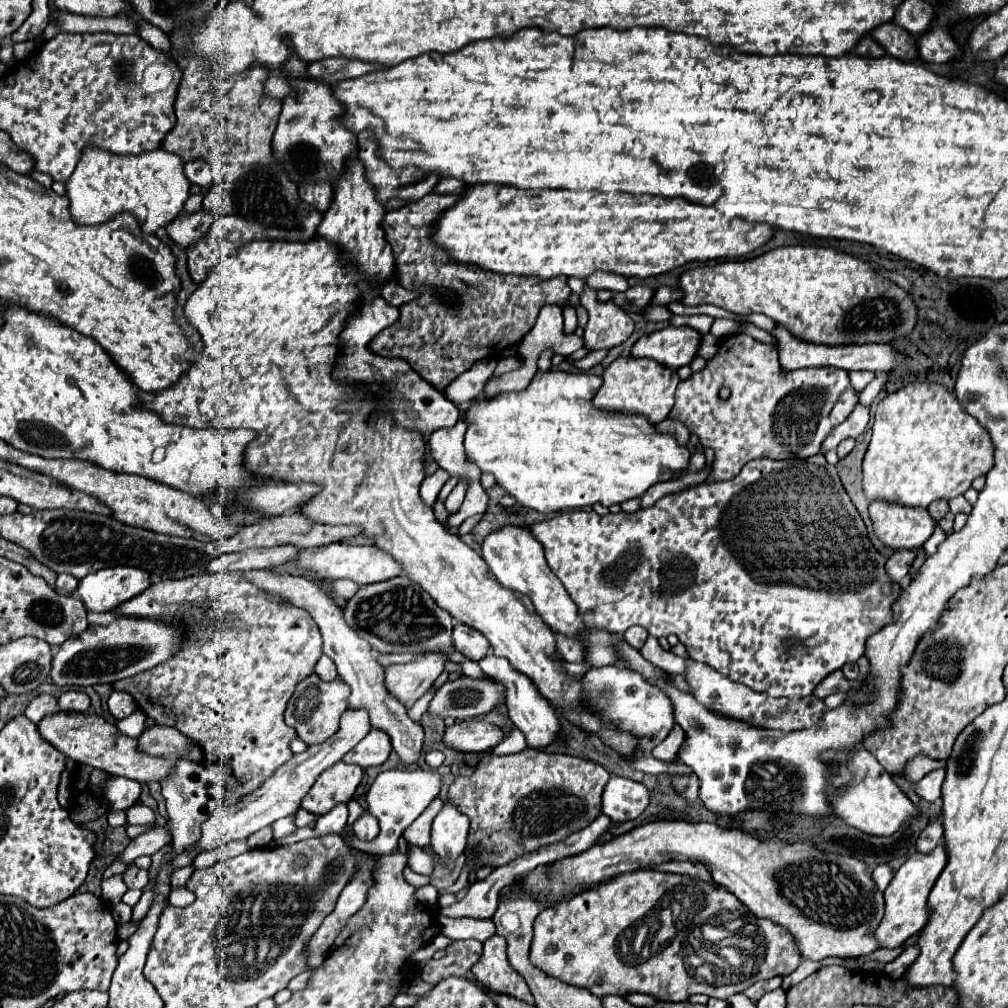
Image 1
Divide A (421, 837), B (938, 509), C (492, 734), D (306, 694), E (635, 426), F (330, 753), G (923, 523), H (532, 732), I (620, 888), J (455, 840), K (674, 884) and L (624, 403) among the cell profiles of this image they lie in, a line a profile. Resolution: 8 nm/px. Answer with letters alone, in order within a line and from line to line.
A
B
C
D
E
F
G
H
I K
J
L

